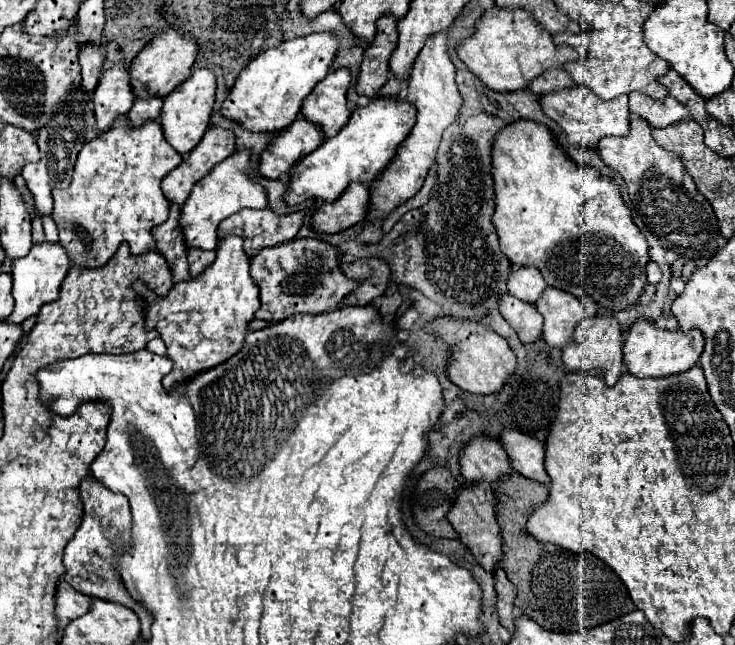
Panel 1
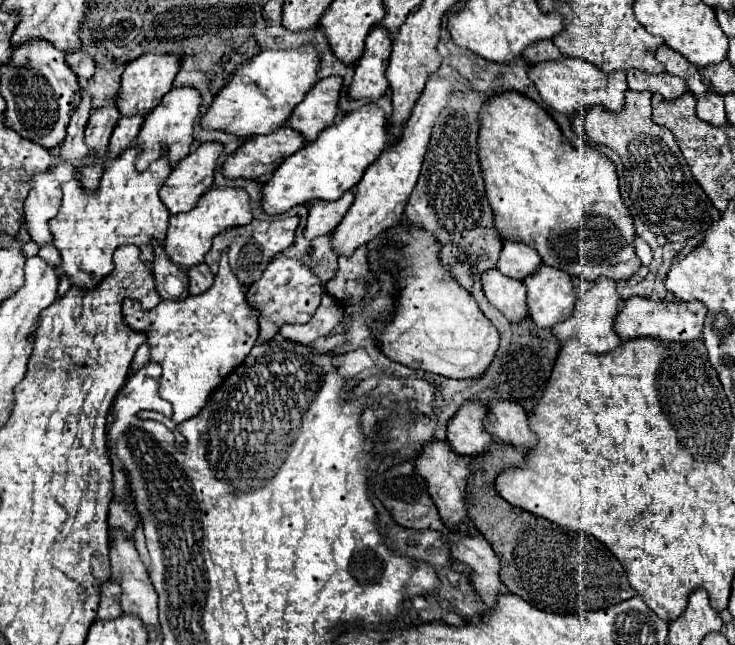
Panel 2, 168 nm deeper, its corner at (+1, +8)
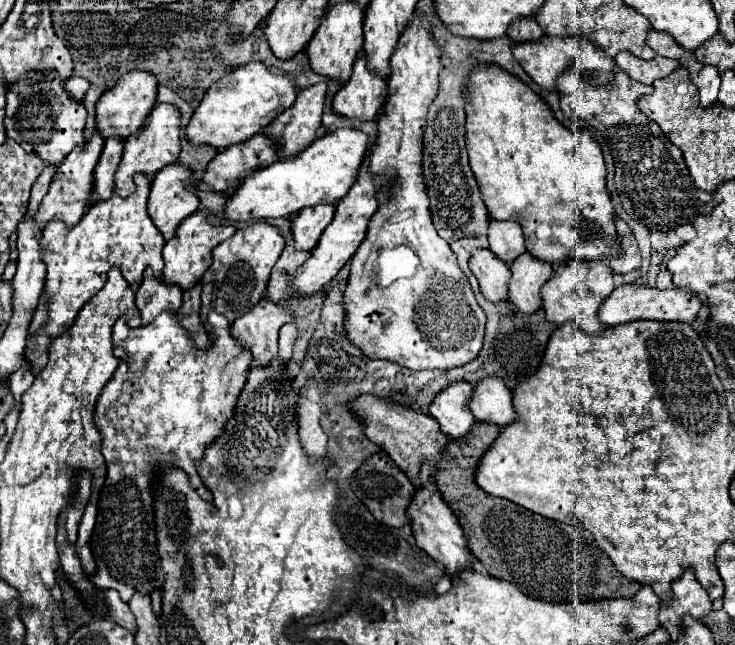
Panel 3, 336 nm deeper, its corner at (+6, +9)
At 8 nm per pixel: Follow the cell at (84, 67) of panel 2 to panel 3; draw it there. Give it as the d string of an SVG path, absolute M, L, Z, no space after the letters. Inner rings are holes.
M71 75L67 81L65 81L65 87L67 87L67 91L69 91L69 95L73 95L75 99L83 99L83 95L87 93L87 89L89 89L89 81L87 79L83 79L83 77L75 77L75 75Z

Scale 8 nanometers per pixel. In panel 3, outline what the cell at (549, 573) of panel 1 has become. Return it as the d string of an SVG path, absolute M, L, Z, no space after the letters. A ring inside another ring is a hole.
M477 423L465 439L449 441L445 471L435 479L445 503L459 517L469 549L473 549L473 555L477 555L489 575L509 581L527 597L547 603L569 603L569 599L625 599L641 589L639 583L625 579L615 569L613 561L597 547L589 531L545 519L507 499L487 495L475 483L477 465L499 433L501 429L491 423Z

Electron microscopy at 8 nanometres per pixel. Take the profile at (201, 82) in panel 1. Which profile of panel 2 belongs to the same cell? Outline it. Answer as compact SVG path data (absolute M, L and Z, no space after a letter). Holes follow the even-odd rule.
M172 88L162 98L162 102L146 116L146 120L140 128L140 134L136 138L136 148L138 148L136 168L138 168L138 172L146 170L148 164L154 162L156 156L160 158L166 152L168 152L168 160L172 166L176 162L180 162L186 154L190 154L190 148L194 144L192 126L200 114L200 104L202 104L202 98L200 98L198 90L194 90L194 88ZM162 148L164 148L164 152L162 152Z

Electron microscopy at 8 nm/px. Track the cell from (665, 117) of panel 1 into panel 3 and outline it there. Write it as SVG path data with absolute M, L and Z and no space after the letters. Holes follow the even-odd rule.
M621 53L615 57L615 63L621 71L625 71L631 79L643 83L643 85L651 85L657 79L663 79L667 75L671 75L679 63L675 59L665 59L665 57L655 57L653 61L641 61L629 53Z

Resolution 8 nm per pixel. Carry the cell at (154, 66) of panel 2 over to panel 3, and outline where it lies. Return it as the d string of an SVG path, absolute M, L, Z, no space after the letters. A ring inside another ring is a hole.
M129 71L121 75L117 85L109 89L107 93L103 93L101 99L97 101L97 131L101 131L101 137L107 139L107 137L117 135L125 139L137 133L137 129L141 127L141 123L145 121L145 117L157 103L157 87L159 87L159 81L153 73Z

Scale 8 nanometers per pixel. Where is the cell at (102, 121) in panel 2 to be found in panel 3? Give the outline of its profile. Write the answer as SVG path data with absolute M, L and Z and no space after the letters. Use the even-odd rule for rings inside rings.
M93 133L85 145L75 147L65 161L61 163L59 171L55 173L53 181L51 181L51 189L49 193L43 197L39 211L37 211L37 219L41 219L41 227L45 227L47 221L51 219L59 219L63 223L69 223L69 227L73 227L73 223L81 221L81 215L85 215L85 211L89 209L91 203L91 193L93 193L93 173L95 167L99 163L101 151L103 151L103 137L99 133Z

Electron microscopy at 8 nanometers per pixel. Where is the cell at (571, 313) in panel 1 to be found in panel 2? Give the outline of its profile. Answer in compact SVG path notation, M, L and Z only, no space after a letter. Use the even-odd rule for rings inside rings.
M540 264L538 272L526 276L524 286L528 292L528 314L536 326L552 328L574 312L576 290L566 272Z

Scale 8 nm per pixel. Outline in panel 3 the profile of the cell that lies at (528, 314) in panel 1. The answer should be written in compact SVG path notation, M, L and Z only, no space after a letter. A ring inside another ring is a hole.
M489 249L473 251L469 259L469 267L477 277L485 299L493 303L501 303L509 299L511 269L501 259L497 259Z

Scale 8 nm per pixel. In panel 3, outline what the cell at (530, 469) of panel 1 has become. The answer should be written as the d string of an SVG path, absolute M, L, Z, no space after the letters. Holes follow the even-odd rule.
M497 377L483 379L473 389L471 413L481 423L493 423L497 427L507 427L519 419L513 407L513 395Z

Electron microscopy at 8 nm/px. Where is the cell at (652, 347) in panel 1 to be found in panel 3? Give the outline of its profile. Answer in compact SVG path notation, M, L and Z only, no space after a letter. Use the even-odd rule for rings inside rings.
M621 285L617 287L599 307L599 319L605 327L615 327L631 321L681 321L681 323L693 323L699 315L699 309L703 307L701 299L695 293L683 291L683 289L651 289L643 285Z

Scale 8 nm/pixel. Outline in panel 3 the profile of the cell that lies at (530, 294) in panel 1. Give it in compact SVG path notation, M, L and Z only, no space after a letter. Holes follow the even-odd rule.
M495 221L489 223L489 249L507 265L511 265L519 255L523 255L525 241L523 231L513 221Z

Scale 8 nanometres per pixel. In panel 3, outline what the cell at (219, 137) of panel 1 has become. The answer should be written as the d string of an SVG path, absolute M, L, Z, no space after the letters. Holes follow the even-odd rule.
M181 163L167 165L153 179L147 211L165 239L173 237L177 223L197 211L199 197L185 183L193 179L193 171Z

